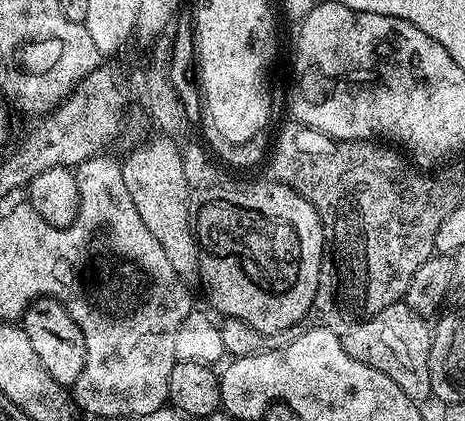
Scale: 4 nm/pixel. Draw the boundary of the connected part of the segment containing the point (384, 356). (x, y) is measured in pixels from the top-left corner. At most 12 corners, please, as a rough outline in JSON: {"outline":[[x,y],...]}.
{"outline":[[406,302],[342,333],[349,358],[430,401],[433,328]]}

